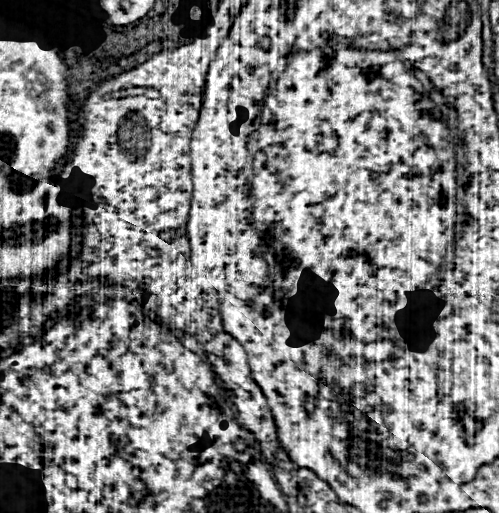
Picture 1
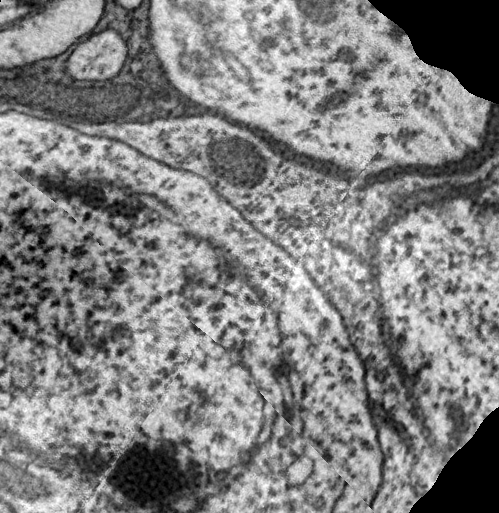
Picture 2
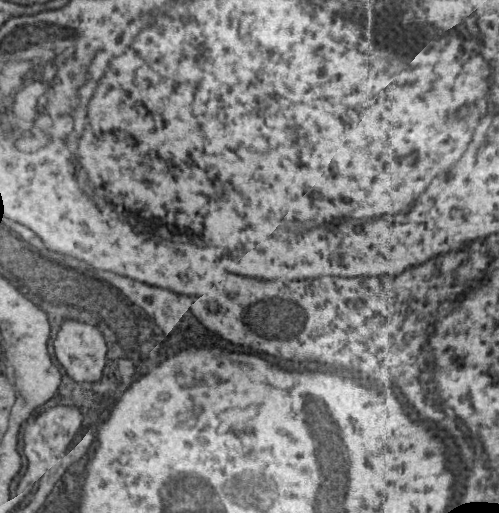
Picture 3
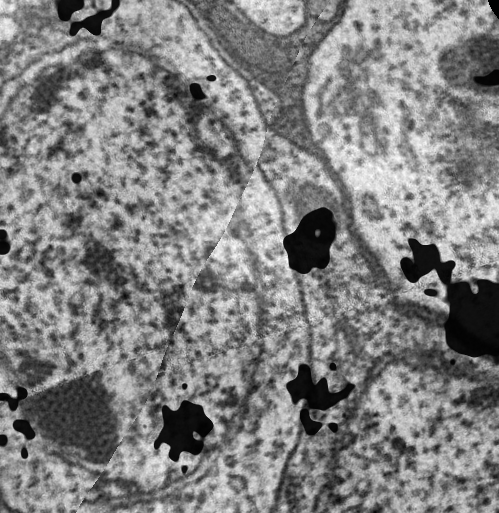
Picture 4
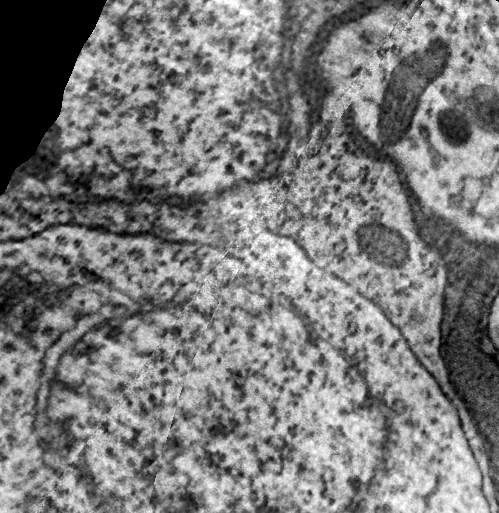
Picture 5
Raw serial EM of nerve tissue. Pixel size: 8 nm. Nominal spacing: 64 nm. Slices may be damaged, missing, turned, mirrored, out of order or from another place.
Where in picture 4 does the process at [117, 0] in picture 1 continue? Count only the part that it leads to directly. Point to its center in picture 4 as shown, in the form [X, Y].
[279, 15]

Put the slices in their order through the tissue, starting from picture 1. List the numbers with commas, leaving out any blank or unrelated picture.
1, 5, 3, 2, 4

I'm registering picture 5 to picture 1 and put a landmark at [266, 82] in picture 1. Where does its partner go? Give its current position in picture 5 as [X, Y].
[367, 388]

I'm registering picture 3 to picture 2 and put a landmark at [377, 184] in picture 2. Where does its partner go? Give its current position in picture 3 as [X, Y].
[406, 382]

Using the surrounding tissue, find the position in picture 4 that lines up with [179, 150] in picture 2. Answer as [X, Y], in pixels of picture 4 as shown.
[277, 163]

